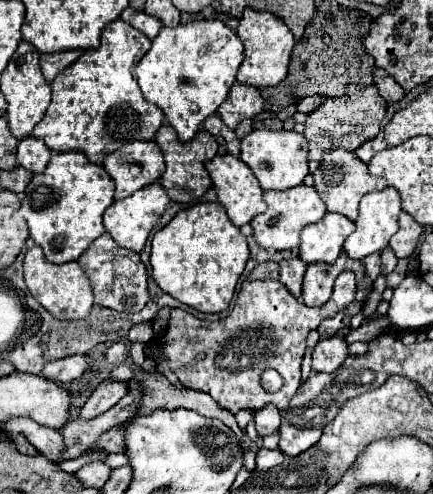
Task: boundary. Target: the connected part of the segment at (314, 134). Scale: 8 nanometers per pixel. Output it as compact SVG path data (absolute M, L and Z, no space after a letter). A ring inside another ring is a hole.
M350 85L346 95L328 97L306 119L306 139L310 143L308 157L314 161L320 161L324 153L338 149L338 147L348 149L348 151L356 151L364 141L374 139L378 135L384 115L386 115L386 101L378 95L378 89L374 85L368 85L364 89Z

